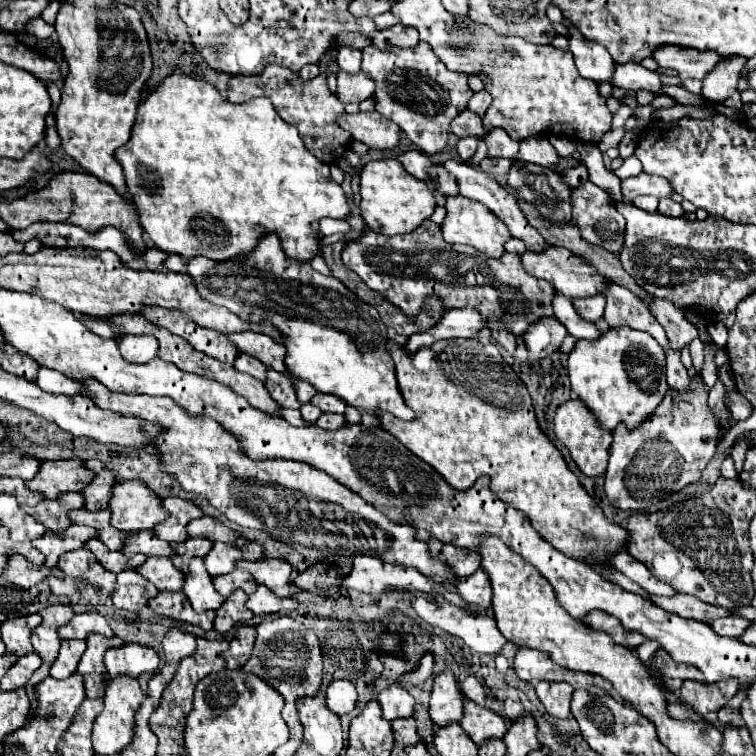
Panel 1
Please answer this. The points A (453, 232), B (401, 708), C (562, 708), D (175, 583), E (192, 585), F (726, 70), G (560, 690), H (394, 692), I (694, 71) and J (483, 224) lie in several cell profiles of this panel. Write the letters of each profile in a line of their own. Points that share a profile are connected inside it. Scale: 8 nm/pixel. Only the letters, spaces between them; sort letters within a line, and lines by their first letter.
A J
B H
C G
D
E
F
I

